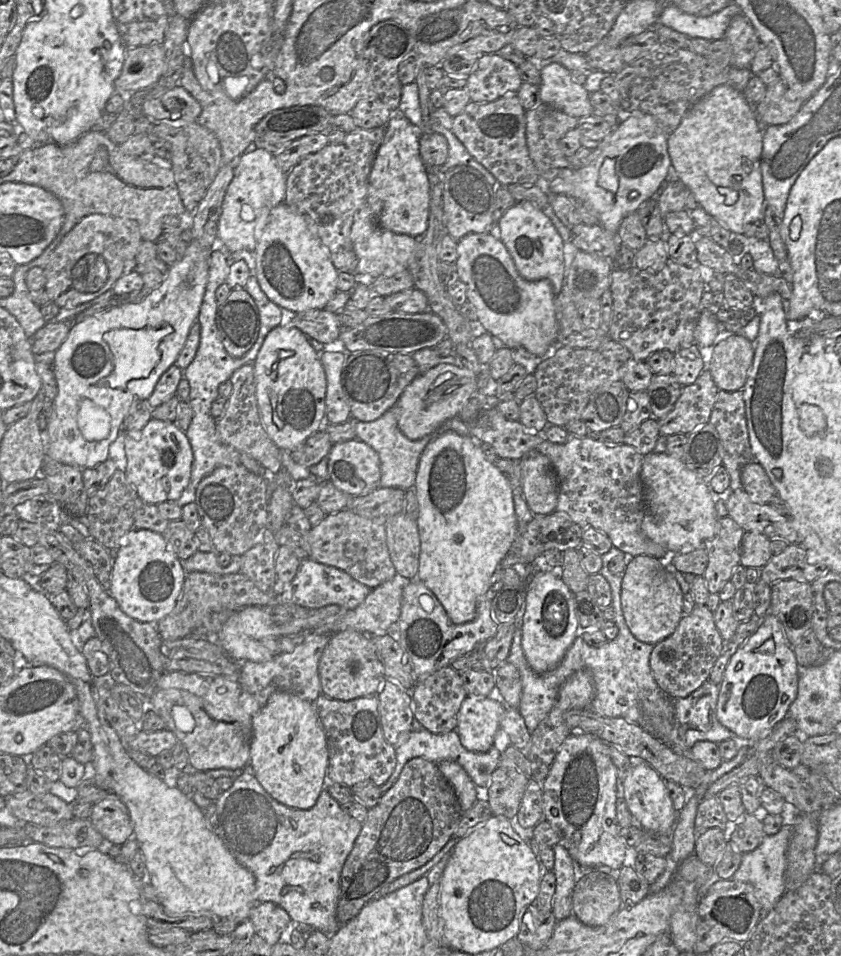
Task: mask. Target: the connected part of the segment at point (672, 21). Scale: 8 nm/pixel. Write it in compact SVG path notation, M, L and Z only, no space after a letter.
M734 1L710 16L688 14L674 4L667 2L662 8L659 22L689 38L703 38L713 41L722 39L731 19L741 13L740 7Z

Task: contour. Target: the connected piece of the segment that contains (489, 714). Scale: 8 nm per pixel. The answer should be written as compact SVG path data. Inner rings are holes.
M495 695L467 696L460 707L456 731L462 746L471 752L486 752L493 745L505 706Z

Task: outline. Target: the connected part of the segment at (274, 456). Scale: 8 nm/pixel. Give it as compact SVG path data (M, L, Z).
M247 363L238 368L229 379L232 393L228 397L224 414L217 419L216 429L220 440L240 453L246 453L272 473L281 470L281 449L268 437L259 414L256 398L254 364Z

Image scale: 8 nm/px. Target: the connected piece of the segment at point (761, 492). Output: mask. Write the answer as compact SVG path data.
M756 460L742 469L741 483L750 499L757 504L769 504L778 495L764 468Z

